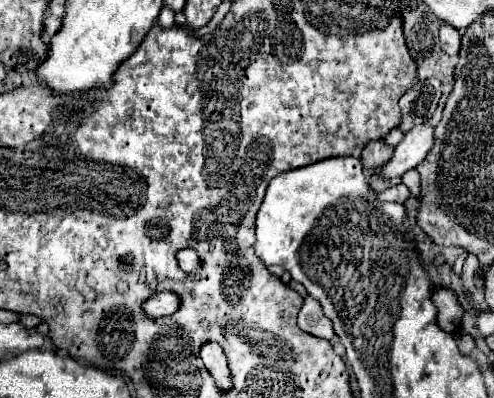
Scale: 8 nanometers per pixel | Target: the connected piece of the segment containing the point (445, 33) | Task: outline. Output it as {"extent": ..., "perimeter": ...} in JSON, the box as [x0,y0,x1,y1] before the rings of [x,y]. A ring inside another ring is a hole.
{"extent":[440,26,460,56],"perimeter":[[[440,26],[440,46],[448,56],[456,56],[460,52],[460,32],[452,26]]]}

